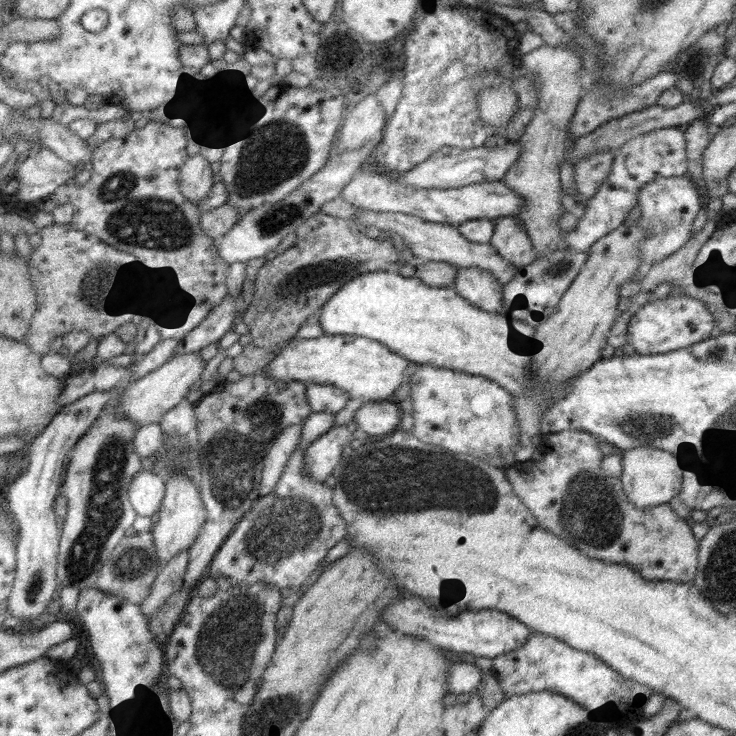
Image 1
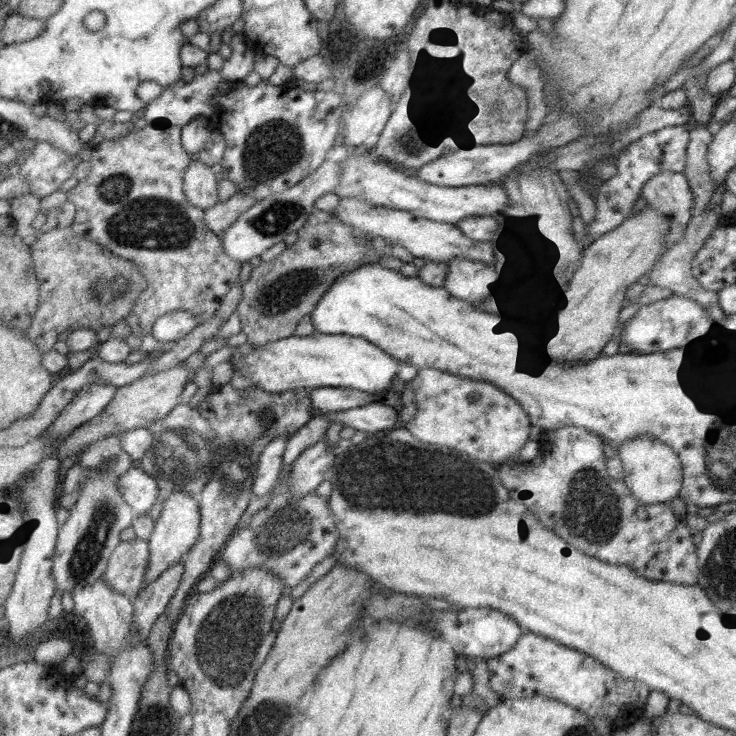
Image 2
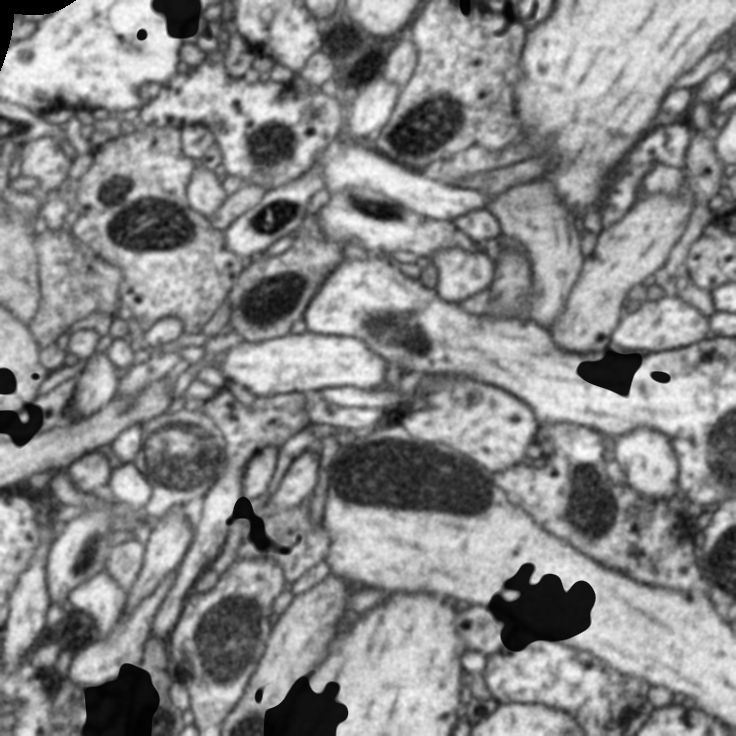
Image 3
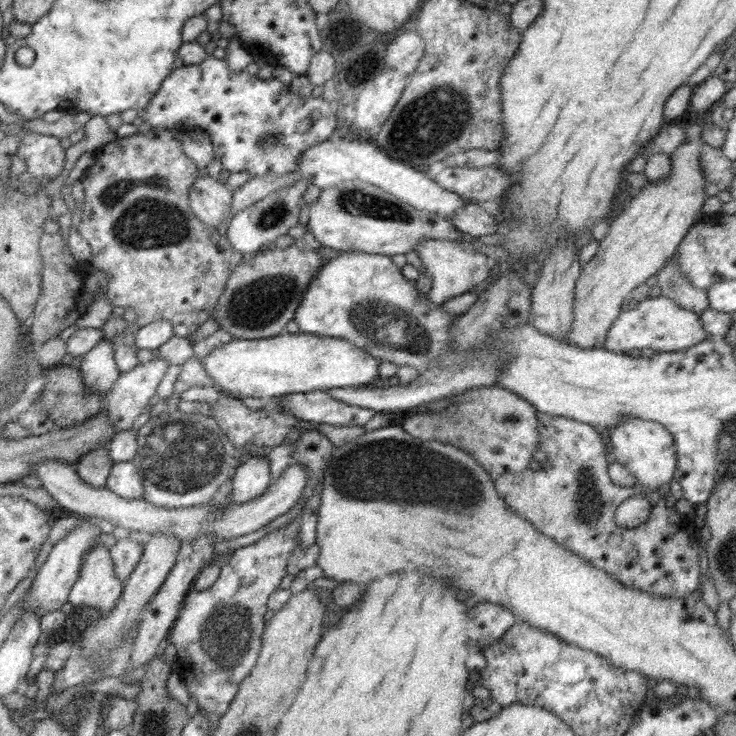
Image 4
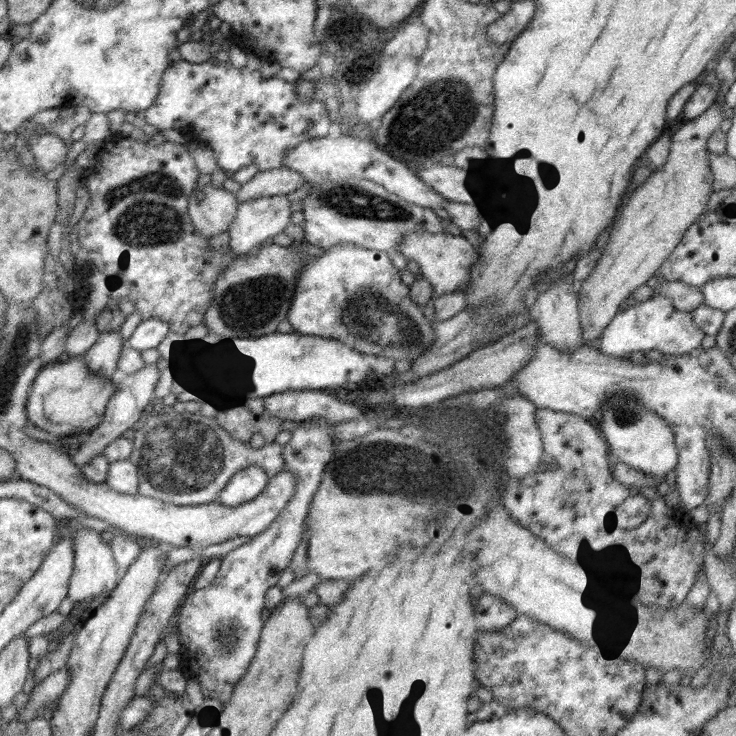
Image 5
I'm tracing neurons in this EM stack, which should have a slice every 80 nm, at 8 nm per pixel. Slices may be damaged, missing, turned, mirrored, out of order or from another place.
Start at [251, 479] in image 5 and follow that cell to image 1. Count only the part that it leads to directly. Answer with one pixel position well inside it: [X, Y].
[282, 447]

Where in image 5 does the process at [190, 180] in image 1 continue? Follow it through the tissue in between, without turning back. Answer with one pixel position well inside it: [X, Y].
[211, 209]

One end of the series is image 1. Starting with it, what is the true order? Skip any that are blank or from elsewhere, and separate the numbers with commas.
1, 2, 3, 4, 5

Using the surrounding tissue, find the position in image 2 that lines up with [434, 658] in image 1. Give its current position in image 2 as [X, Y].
[434, 658]

